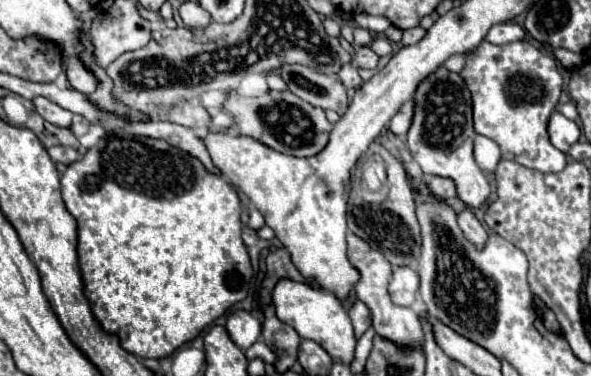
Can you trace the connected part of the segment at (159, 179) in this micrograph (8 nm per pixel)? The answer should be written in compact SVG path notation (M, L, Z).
M109 133L105 139L101 139L95 147L91 147L79 161L71 163L67 171L61 177L61 193L63 201L69 209L69 213L79 223L79 265L83 273L85 283L85 297L91 303L91 311L97 317L97 321L103 325L105 331L119 335L121 345L141 357L141 359L163 359L169 357L175 349L181 345L193 341L207 325L211 325L217 317L221 317L231 305L237 301L243 301L249 291L249 281L253 277L253 267L249 261L247 247L241 239L241 201L233 185L221 179L217 173L209 173L203 163L189 153L169 145L161 139L151 137L135 137L135 135L121 135L121 133Z

